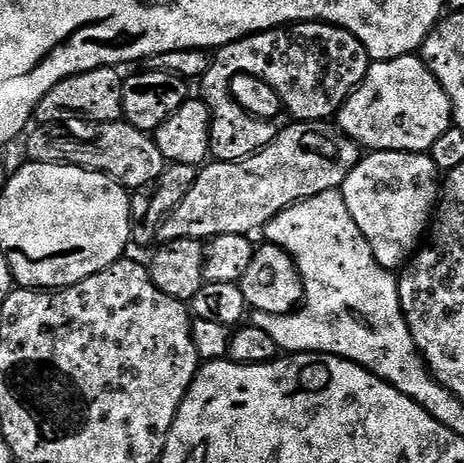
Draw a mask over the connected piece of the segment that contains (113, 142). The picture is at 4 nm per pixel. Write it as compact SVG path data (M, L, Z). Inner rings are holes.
M122 119L111 125L95 125L93 121L73 121L71 129L72 133L60 137L62 129L59 125L40 125L33 128L27 134L27 160L92 169L96 173L104 173L114 178L129 191L147 190L164 174L166 162L162 151L158 151L155 136L143 133L129 121Z

